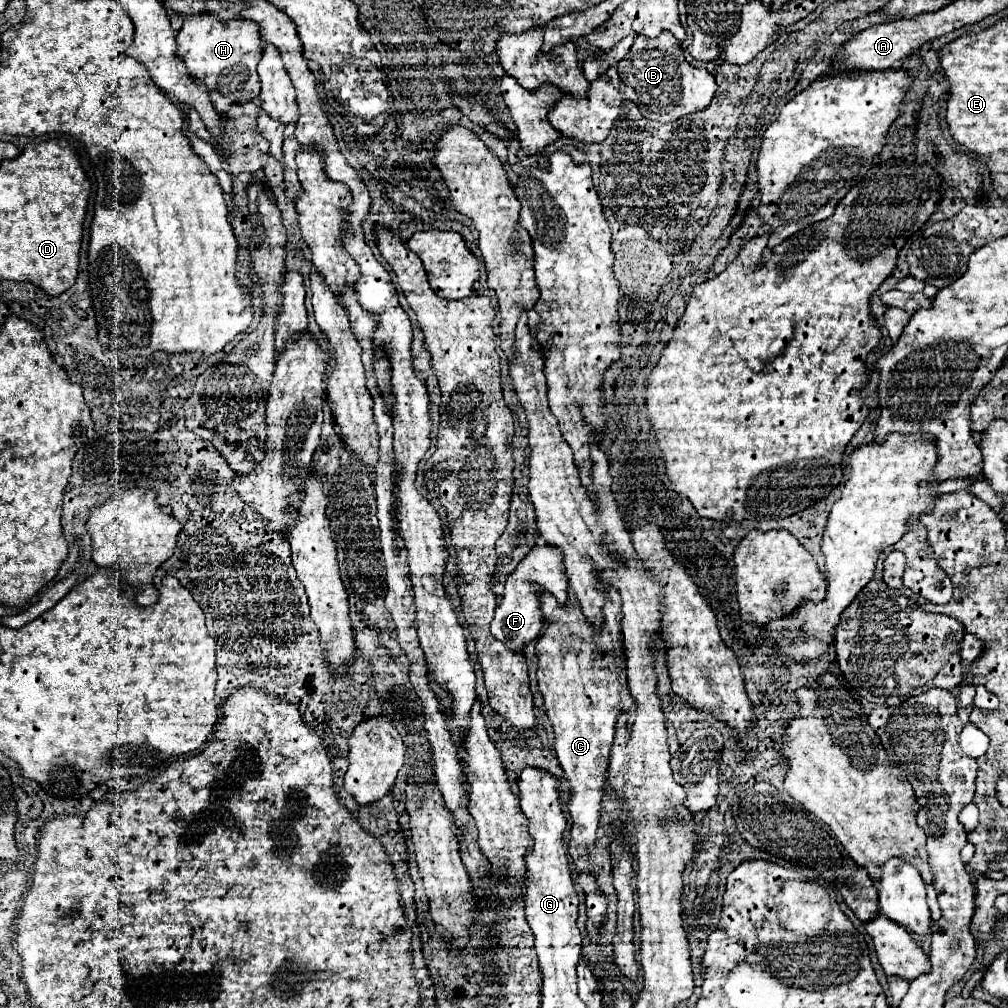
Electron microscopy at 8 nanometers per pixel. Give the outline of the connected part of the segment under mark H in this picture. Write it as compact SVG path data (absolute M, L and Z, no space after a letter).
M193 15L183 21L177 33L177 55L183 57L189 75L205 83L217 113L227 113L229 105L253 101L259 95L257 63L261 61L259 25L245 19L217 21L213 15Z

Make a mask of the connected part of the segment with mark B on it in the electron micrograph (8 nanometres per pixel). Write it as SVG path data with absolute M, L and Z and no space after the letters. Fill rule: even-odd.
M663 31L657 37L637 35L635 43L629 49L629 55L617 63L621 77L621 91L625 99L631 99L639 105L643 117L669 123L691 111L707 107L717 89L715 77L703 67L691 67L679 47L679 41Z

